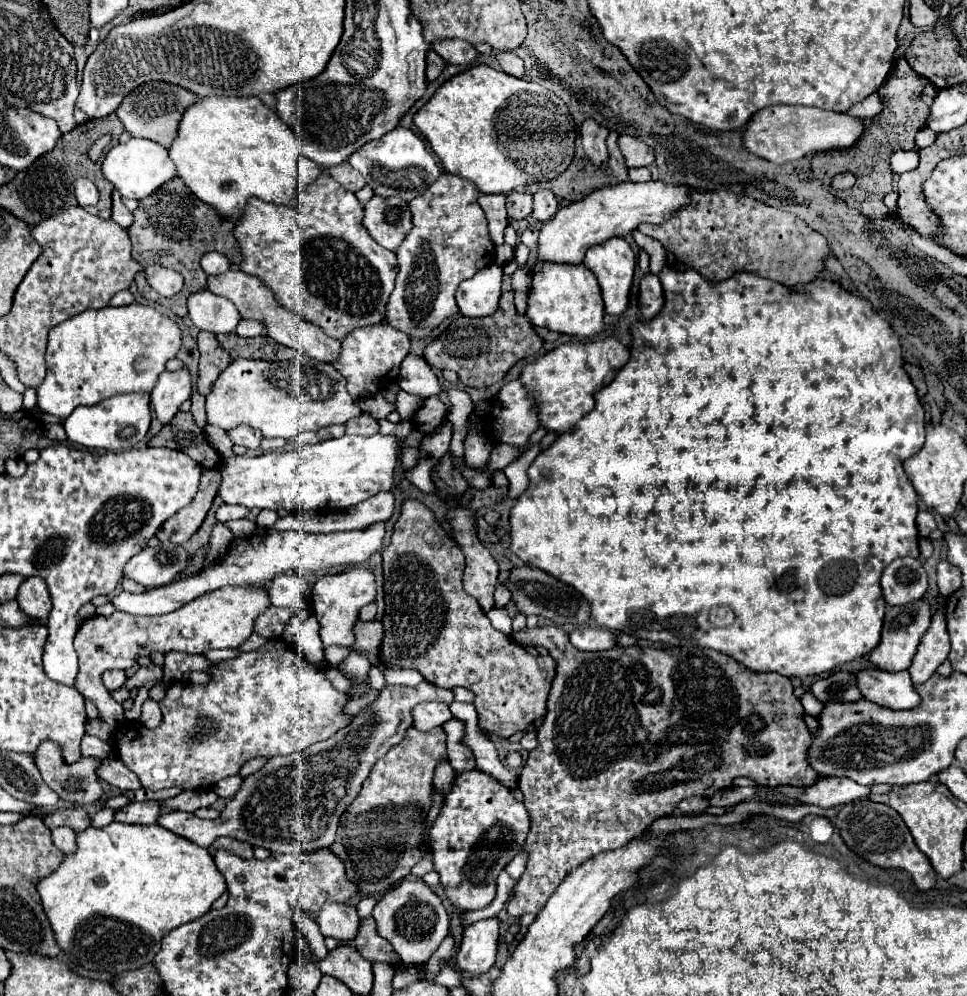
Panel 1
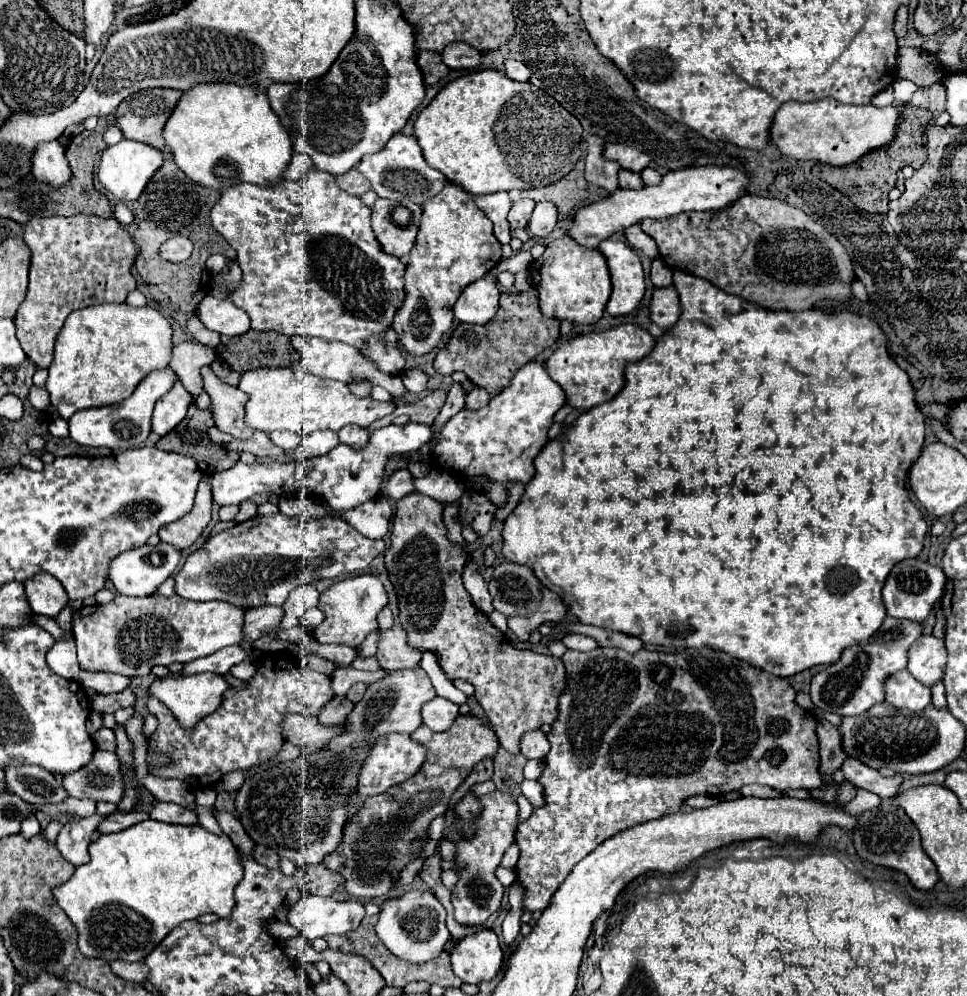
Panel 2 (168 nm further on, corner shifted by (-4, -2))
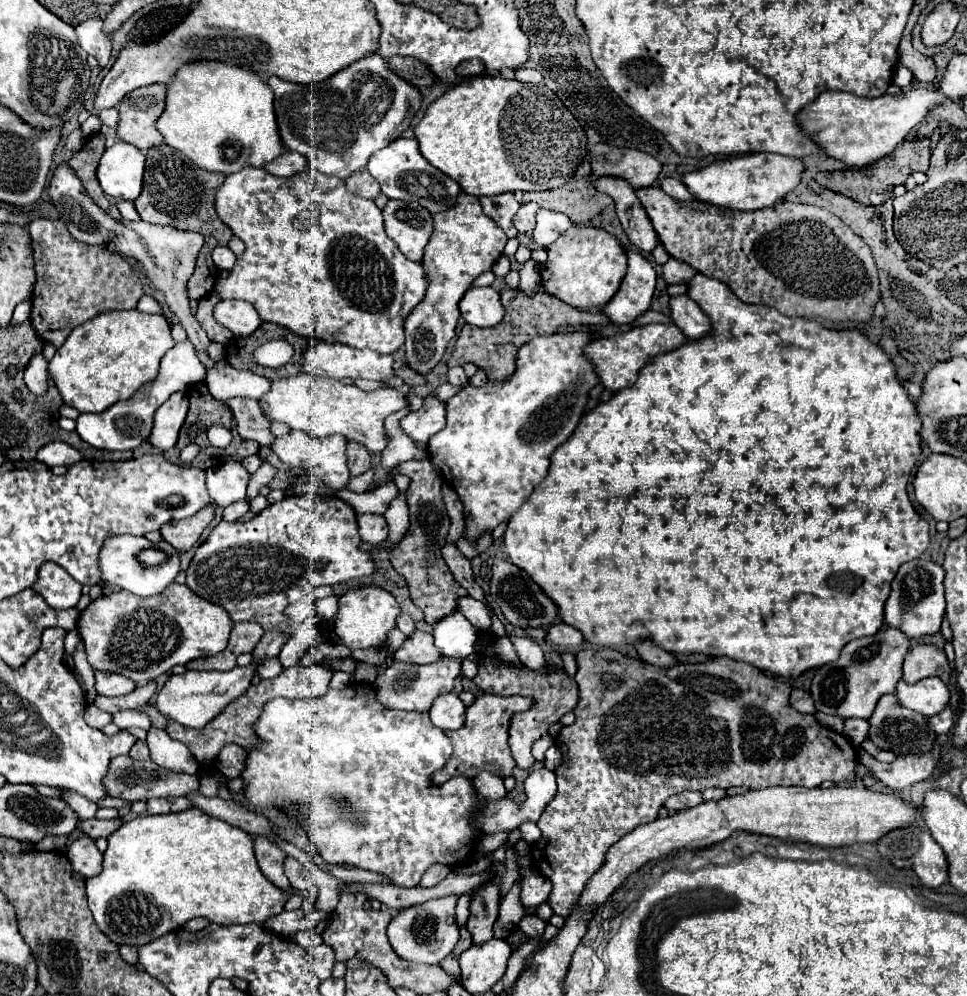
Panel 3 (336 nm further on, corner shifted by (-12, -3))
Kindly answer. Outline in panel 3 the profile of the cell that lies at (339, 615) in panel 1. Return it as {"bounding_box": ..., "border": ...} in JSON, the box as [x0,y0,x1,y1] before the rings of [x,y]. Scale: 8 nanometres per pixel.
{"bounding_box":[324,584,400,650],"border":[[[376,584],[354,588],[354,590],[344,592],[338,598],[338,612],[334,618],[330,618],[330,622],[328,622],[330,632],[324,632],[324,636],[326,636],[326,640],[330,640],[334,644],[344,644],[350,650],[382,646],[386,640],[386,634],[396,626],[398,614],[400,614],[398,602],[384,588],[380,588]]]}

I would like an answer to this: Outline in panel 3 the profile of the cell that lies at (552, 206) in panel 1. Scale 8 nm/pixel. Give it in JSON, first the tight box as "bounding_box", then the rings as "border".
{"bounding_box":[532,208,572,248],"border":[[[540,208],[538,216],[536,216],[536,228],[534,228],[532,240],[536,242],[536,246],[548,248],[570,226],[572,226],[572,222],[570,222],[570,218],[566,214]]]}

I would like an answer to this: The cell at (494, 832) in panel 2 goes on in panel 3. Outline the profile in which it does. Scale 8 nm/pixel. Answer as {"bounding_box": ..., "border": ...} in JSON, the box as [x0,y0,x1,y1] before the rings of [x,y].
{"bounding_box":[466,886,500,944],"border":[[[480,886],[472,892],[466,928],[470,930],[474,944],[482,944],[492,938],[492,926],[498,920],[498,906],[500,906],[498,886]]]}

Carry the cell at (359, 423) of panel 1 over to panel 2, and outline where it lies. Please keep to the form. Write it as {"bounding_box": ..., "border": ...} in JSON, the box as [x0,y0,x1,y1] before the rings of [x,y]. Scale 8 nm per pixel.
{"bounding_box":[338,425,368,449],"border":[[[346,425],[346,427],[342,427],[338,431],[338,437],[340,437],[340,443],[350,445],[352,449],[364,449],[366,443],[368,443],[366,429],[362,429],[358,425]]]}

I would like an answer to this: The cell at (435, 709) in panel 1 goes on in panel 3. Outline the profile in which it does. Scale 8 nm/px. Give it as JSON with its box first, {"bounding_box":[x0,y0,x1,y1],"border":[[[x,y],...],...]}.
{"bounding_box":[430,692,466,730],"border":[[[450,692],[446,696],[438,696],[430,708],[430,720],[434,726],[442,730],[458,730],[464,724],[466,706],[462,700]]]}

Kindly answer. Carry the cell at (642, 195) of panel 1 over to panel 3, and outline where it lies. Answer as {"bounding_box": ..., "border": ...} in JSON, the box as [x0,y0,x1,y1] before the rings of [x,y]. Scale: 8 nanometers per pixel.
{"bounding_box":[682,154,804,210],"border":[[[750,154],[750,156],[734,156],[726,160],[718,160],[702,170],[686,172],[682,176],[684,186],[694,196],[694,200],[716,204],[722,208],[734,210],[760,210],[774,206],[782,196],[794,190],[800,182],[804,166],[800,160],[782,156],[782,154]]]}

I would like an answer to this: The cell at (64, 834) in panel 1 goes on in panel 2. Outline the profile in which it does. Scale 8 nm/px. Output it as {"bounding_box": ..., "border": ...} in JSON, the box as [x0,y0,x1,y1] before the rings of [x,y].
{"bounding_box":[56,815,102,867],"border":[[[92,815],[86,819],[70,819],[62,829],[56,839],[56,847],[62,853],[66,861],[70,861],[74,867],[80,867],[90,861],[88,855],[88,845],[90,845],[90,835],[102,821],[100,815]]]}

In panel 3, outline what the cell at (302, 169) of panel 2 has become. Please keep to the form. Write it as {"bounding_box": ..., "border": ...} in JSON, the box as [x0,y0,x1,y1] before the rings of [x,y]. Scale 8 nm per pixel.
{"bounding_box":[264,150,308,178],"border":[[[286,150],[280,158],[276,158],[270,164],[266,164],[264,170],[268,170],[270,174],[274,174],[278,178],[290,178],[294,174],[304,172],[306,168],[308,168],[308,162],[306,162],[306,158],[302,158],[302,154]]]}

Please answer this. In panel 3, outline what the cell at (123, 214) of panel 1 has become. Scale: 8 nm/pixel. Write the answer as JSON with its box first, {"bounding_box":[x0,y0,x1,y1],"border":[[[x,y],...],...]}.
{"bounding_box":[116,200,140,220],"border":[[[120,200],[116,206],[118,206],[118,210],[120,210],[120,214],[122,214],[124,220],[140,220],[140,216],[138,216],[138,212],[136,212],[136,208],[134,208],[132,202]]]}

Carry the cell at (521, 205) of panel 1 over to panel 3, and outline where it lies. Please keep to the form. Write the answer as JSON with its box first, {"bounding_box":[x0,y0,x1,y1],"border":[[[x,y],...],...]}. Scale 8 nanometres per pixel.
{"bounding_box":[514,202,538,234],"border":[[[528,202],[528,204],[522,204],[520,210],[516,212],[514,216],[514,226],[518,228],[518,232],[524,232],[524,234],[530,234],[534,230],[534,222],[536,222],[536,212],[538,212],[538,204],[536,202]]]}

